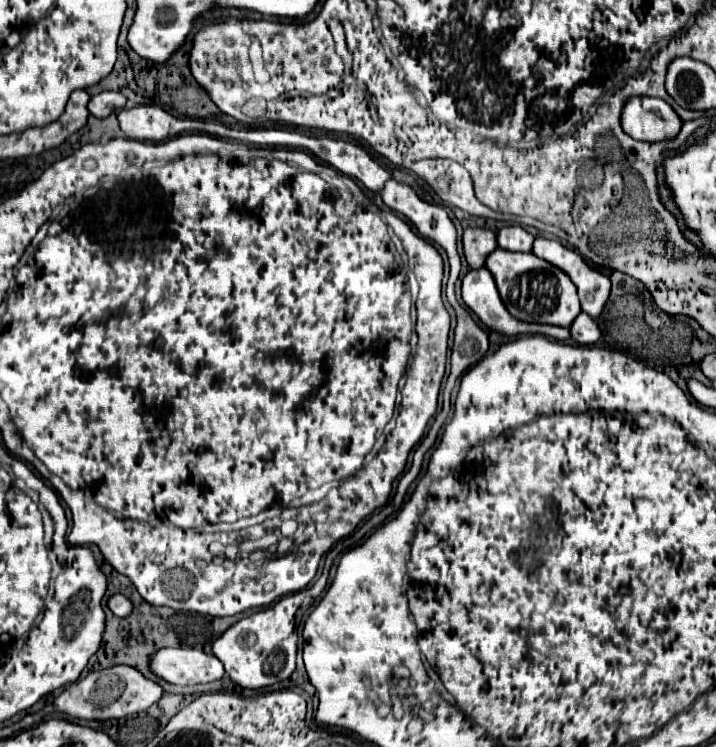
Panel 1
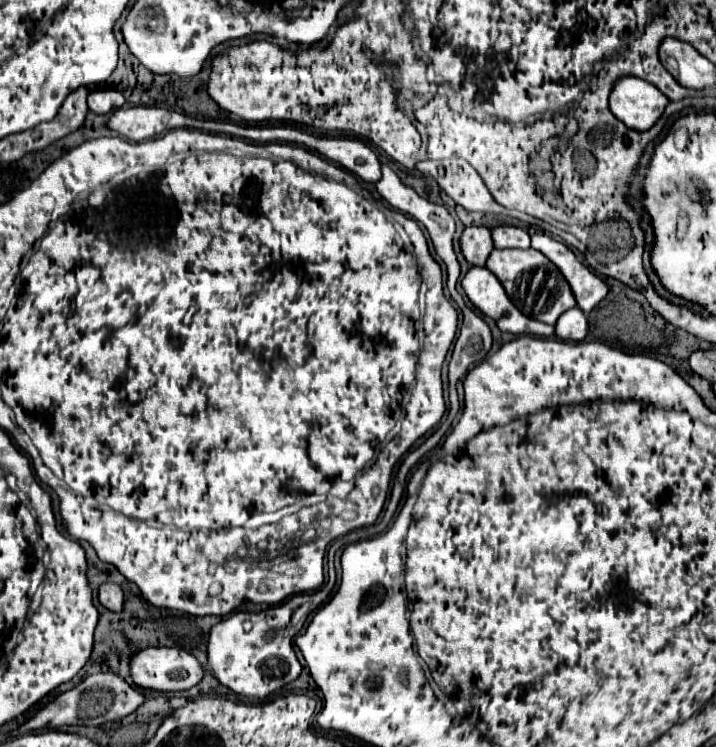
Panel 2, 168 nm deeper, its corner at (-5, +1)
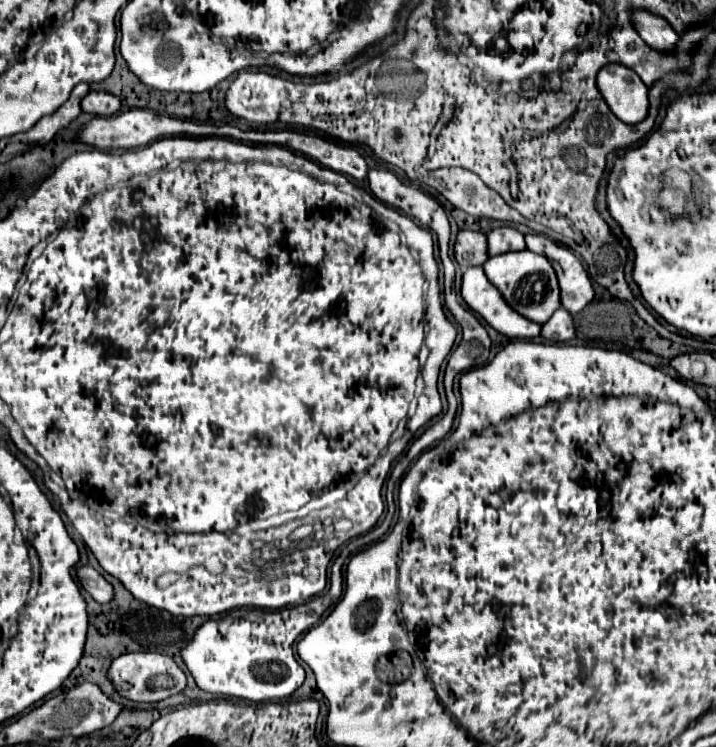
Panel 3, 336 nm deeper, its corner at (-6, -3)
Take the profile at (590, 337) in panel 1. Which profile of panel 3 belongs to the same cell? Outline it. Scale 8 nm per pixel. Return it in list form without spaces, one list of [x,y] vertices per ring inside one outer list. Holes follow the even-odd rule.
[[[557,309],[551,319],[541,325],[541,337],[551,341],[569,341],[575,337],[575,325],[565,309]]]

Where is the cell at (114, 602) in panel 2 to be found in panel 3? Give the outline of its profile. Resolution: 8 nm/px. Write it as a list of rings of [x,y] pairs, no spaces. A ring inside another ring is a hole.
[[[81,565],[77,567],[77,577],[81,581],[81,587],[97,601],[97,603],[109,603],[113,599],[113,587],[91,567]]]

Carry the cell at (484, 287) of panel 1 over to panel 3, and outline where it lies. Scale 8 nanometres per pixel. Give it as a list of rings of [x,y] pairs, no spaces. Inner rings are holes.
[[[469,267],[465,273],[463,273],[463,281],[461,281],[461,297],[463,301],[469,305],[471,311],[479,313],[495,331],[499,331],[501,335],[507,335],[511,339],[537,339],[539,337],[539,331],[541,331],[541,325],[539,323],[533,323],[533,321],[527,321],[525,317],[521,317],[519,313],[515,313],[505,301],[503,297],[499,297],[499,291],[487,281],[485,273],[483,273],[483,267]]]

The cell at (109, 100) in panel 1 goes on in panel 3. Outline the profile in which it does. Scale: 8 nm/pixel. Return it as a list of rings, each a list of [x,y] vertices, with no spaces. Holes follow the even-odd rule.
[[[89,91],[81,101],[83,111],[91,115],[101,115],[101,117],[109,117],[117,113],[119,107],[121,107],[121,99],[103,91]]]

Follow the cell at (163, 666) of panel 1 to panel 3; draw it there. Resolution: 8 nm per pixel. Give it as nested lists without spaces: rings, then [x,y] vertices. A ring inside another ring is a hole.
[[[125,653],[111,663],[107,677],[121,697],[139,701],[139,703],[163,701],[171,695],[181,693],[187,685],[185,673],[175,665],[175,661],[171,657],[159,655],[159,653]]]

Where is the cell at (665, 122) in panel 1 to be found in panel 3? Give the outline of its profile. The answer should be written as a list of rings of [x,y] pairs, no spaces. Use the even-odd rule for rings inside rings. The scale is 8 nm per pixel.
[[[621,63],[603,65],[597,73],[597,89],[621,121],[635,125],[647,117],[647,85],[633,69]]]

